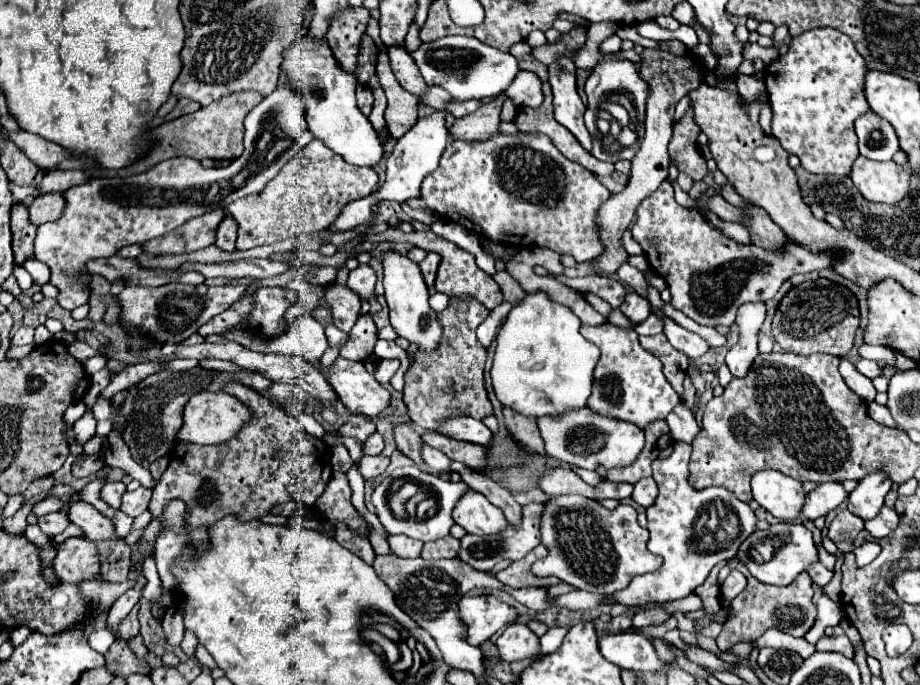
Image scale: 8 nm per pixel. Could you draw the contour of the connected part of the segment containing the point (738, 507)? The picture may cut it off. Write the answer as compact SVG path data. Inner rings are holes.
M678 441L674 443L674 451L670 457L652 461L652 479L656 481L660 493L656 501L646 509L648 531L650 531L648 549L654 555L660 555L664 563L656 573L634 577L628 589L610 595L622 605L634 607L634 605L644 605L648 601L666 603L694 593L694 589L704 583L710 569L718 561L732 559L740 543L756 529L756 515L750 509L750 505L736 499L728 489L708 487L696 491L694 487L688 485L691 453L690 444ZM710 511L716 511L716 515L720 517L718 531L706 529L706 519L710 517Z

